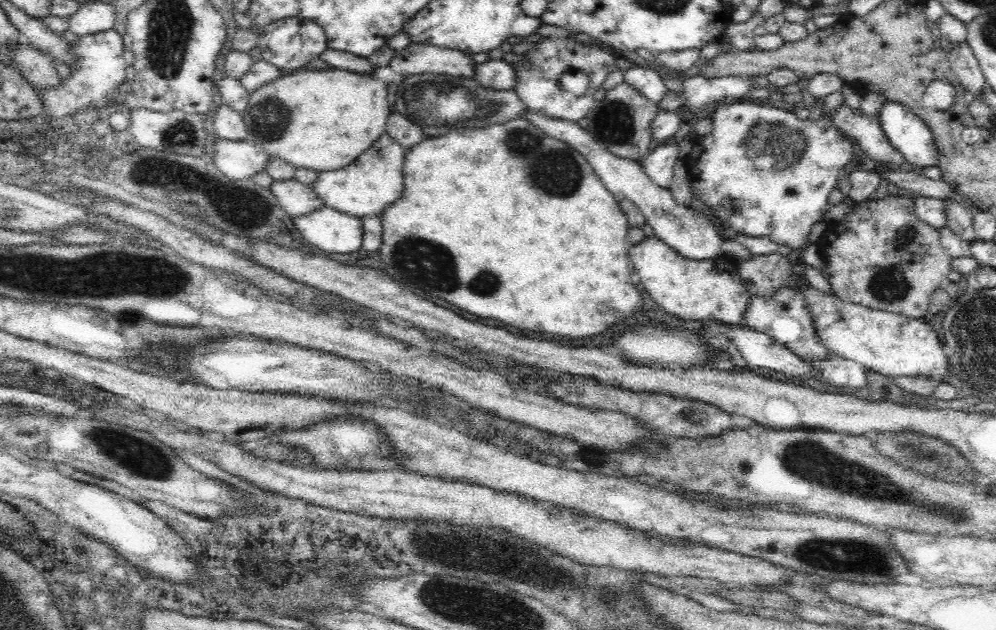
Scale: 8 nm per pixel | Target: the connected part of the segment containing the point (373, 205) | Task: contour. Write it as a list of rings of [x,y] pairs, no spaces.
[[[384,134],[352,164],[340,170],[318,172],[312,190],[320,196],[320,200],[324,200],[324,208],[332,208],[354,218],[382,216],[382,212],[394,202],[398,202],[404,192],[404,158],[406,150],[388,134]]]

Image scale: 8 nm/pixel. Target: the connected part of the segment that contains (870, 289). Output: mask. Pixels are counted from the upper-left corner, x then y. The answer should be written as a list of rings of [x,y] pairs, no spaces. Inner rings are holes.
[[[908,196],[854,204],[854,210],[838,224],[830,224],[816,244],[824,254],[822,274],[838,298],[916,320],[928,320],[932,294],[946,282],[954,260],[946,254],[940,232],[916,216],[916,202]]]

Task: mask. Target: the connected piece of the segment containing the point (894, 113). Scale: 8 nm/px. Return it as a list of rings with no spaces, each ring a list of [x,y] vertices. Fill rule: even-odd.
[[[886,102],[880,110],[880,124],[890,144],[914,164],[918,170],[936,166],[940,154],[934,144],[932,130],[908,106],[900,102]]]

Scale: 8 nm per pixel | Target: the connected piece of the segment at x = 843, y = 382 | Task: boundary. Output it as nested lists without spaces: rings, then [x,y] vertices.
[[[832,356],[832,358],[824,358],[824,360],[814,360],[808,362],[812,364],[824,382],[828,382],[830,386],[848,386],[848,388],[862,388],[866,386],[866,374],[868,370],[852,360],[840,358],[840,356]]]

